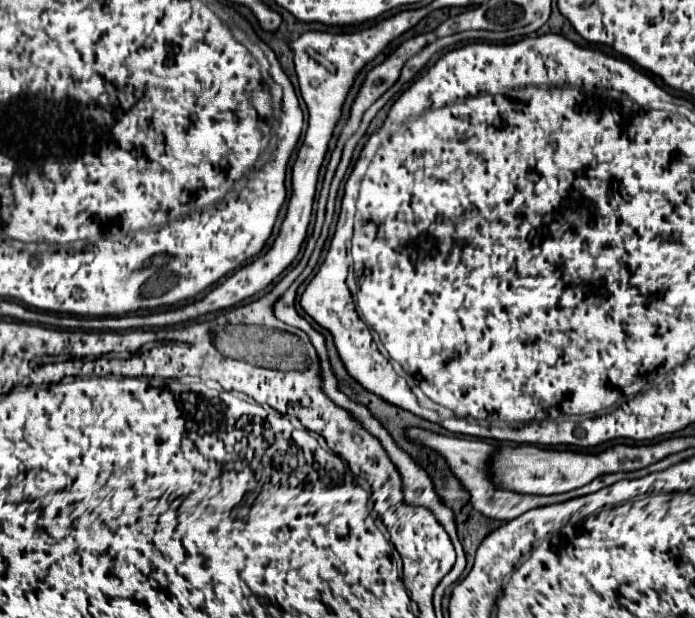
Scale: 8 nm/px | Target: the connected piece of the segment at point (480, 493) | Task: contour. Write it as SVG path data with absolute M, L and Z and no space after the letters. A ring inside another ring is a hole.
M407 427L405 429L405 437L415 443L415 445L421 445L421 447L427 447L431 451L435 451L439 457L445 459L447 467L451 469L451 473L461 481L463 489L469 493L471 497L471 505L483 513L485 517L489 519L499 519L499 521L511 521L519 515L523 515L525 511L529 509L535 509L535 507L543 507L543 505L553 505L553 503L563 503L567 499L573 499L573 497L583 497L583 495L589 495L589 493L595 493L603 487L609 487L617 481L623 479L623 473L617 473L617 475L603 475L595 481L591 481L589 485L577 489L577 491L571 491L571 493L565 493L565 495L549 495L549 497L537 497L537 495L513 495L511 491L497 491L493 487L493 483L489 483L489 475L485 475L485 459L489 459L489 455L495 451L493 445L481 441L481 439L461 439L461 437L447 437L447 435L439 435L439 433L433 433L433 431L425 431L425 429L417 429L417 427Z

